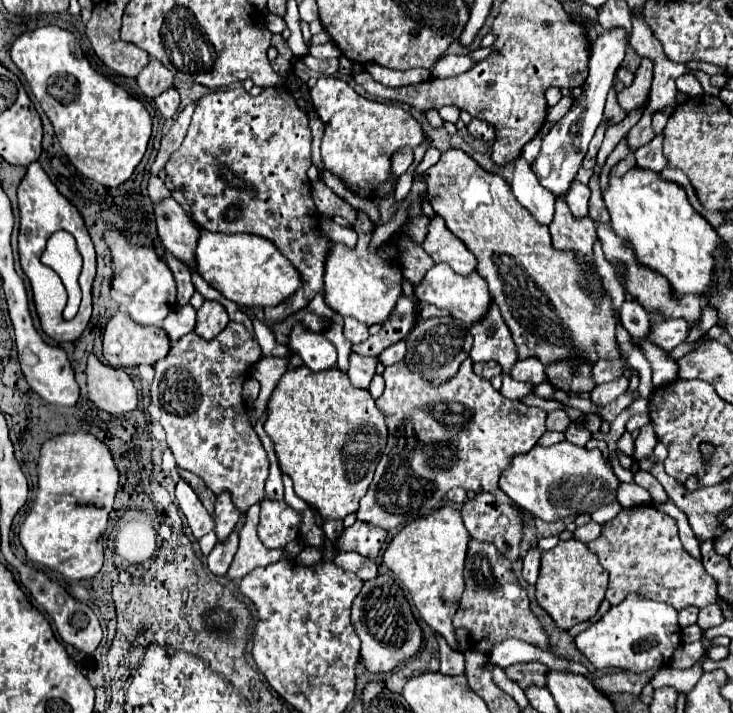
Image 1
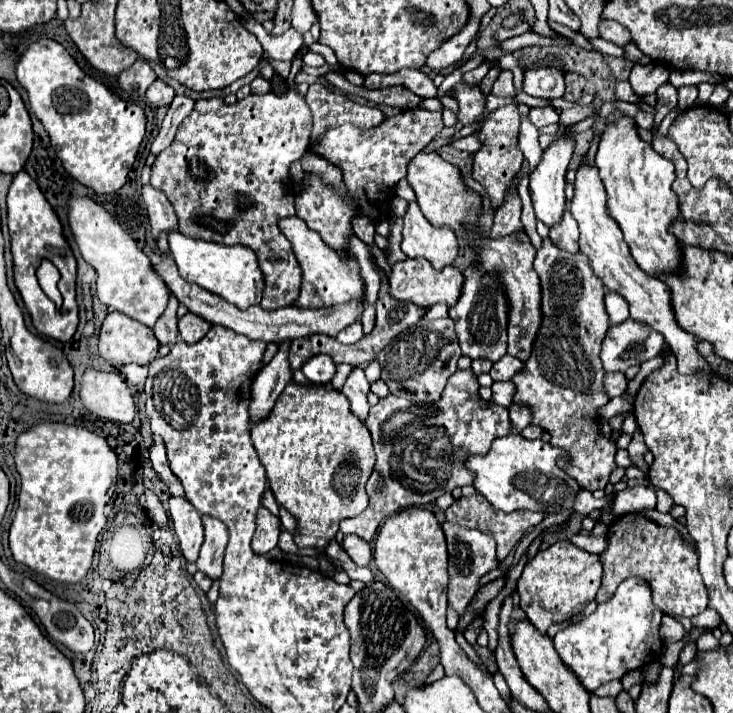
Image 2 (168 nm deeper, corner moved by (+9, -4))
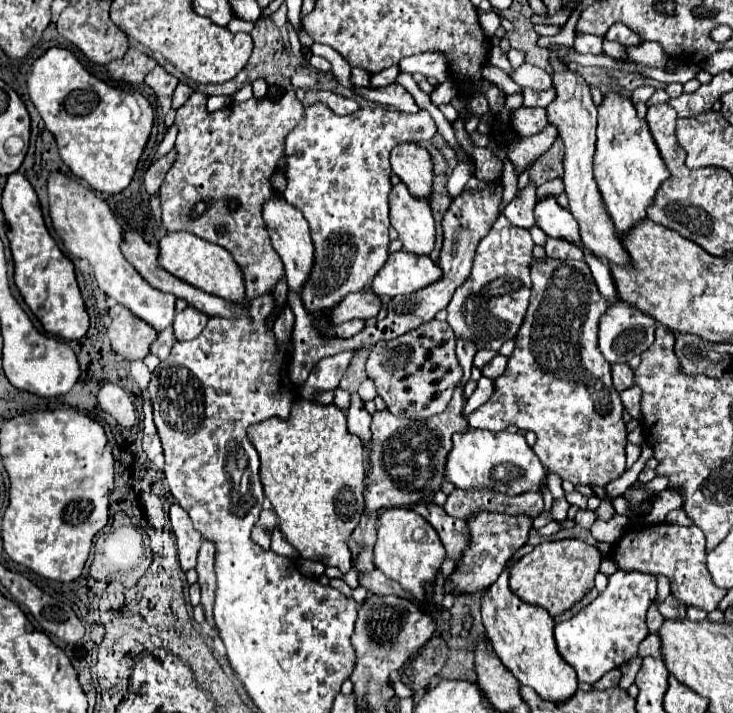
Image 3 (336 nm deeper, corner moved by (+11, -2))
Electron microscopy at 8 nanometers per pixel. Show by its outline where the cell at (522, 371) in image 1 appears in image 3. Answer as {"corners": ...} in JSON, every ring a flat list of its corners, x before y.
{"corners":[[497,354,481,372,483,372,483,376,487,376,491,380,497,380,503,374,505,368,507,368,507,358,501,356,501,354]]}

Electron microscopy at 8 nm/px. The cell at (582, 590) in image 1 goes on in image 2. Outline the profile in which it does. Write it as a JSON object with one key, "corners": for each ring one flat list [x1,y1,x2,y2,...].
{"corners":[[555,542,547,550,537,552,525,566,519,582,517,594,521,598,519,606,527,614,529,622,539,630,547,632,551,624,567,622,571,616,579,614,585,604,595,600,601,586,601,564,599,558,577,548,573,542]]}

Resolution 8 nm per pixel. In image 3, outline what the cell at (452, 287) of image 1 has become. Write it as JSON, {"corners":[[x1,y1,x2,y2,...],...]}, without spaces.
{"corners":[[393,252,385,266,371,282,371,290,377,296,397,296,419,292,443,278,443,270,431,260,415,254]]}

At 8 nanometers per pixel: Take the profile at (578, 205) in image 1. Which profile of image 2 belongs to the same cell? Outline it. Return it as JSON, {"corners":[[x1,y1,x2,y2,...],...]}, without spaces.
{"corners":[[569,210,565,212,563,220,555,226,551,226,551,234,549,234,551,242,557,246,557,248,563,248,567,252,579,252,579,228,577,228,577,222,575,218,569,214]]}

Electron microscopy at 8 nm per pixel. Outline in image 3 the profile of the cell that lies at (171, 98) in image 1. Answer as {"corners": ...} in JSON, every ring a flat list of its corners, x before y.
{"corners":[[155,66,153,72,147,74,145,84,147,84,157,96,171,96,171,94,175,92,177,78,171,76,171,74,167,74,161,66]]}

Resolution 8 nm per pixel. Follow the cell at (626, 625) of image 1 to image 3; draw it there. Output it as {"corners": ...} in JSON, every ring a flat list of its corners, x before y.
{"corners":[[617,570,609,576,605,592,601,592,587,608,571,620,555,626,557,650,577,672,579,682,595,684,603,674,637,656,641,640,647,636,647,610,657,594,657,580,643,572]]}

